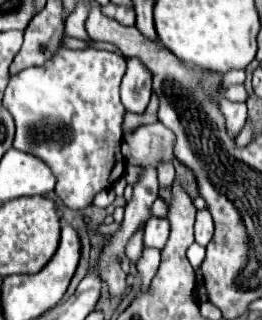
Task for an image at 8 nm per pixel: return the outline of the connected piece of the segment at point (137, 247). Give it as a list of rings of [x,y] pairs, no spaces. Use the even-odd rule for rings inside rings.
[[[139,230],[139,232],[129,240],[129,244],[127,244],[127,258],[129,258],[133,264],[137,264],[139,258],[141,258],[141,254],[143,254],[143,238],[141,238],[141,234],[143,234],[143,230]]]

